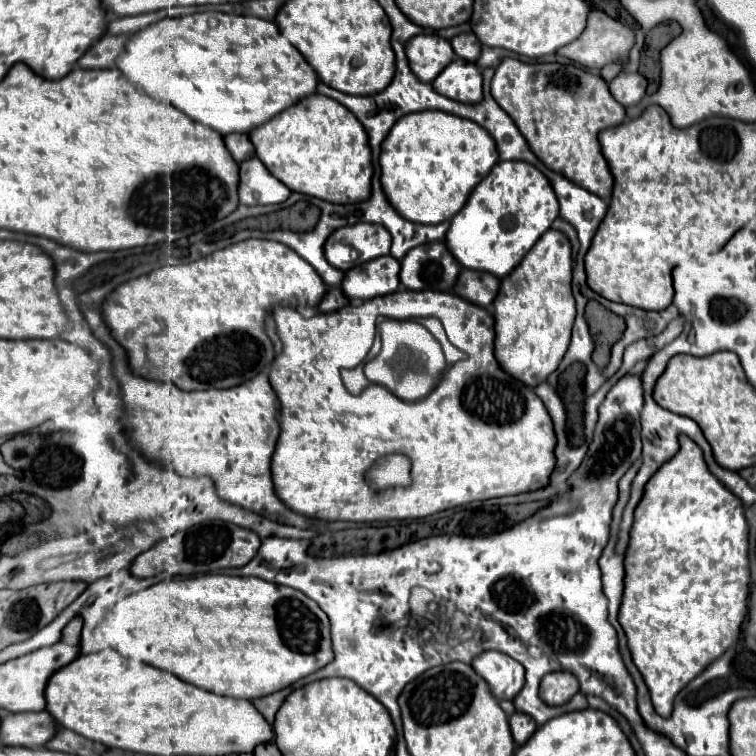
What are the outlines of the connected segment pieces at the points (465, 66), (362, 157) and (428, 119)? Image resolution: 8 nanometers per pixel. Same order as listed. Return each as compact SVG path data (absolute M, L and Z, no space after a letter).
M455 58L435 80L433 86L443 96L461 102L481 102L483 100L483 76L475 62Z
M313 94L299 102L297 106L281 112L271 122L255 128L249 138L257 148L257 158L269 168L269 172L279 178L293 192L301 192L307 196L315 196L327 202L363 202L371 196L371 178L373 178L373 162L371 162L371 146L369 136L361 122L349 112L343 104L323 94Z
M441 110L405 114L381 146L381 186L403 218L417 224L441 224L465 206L471 190L491 172L497 160L493 136L473 120Z

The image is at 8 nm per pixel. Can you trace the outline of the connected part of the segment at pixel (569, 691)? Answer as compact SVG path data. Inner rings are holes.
M551 672L541 680L539 696L549 706L559 706L569 702L579 692L579 680L571 672Z

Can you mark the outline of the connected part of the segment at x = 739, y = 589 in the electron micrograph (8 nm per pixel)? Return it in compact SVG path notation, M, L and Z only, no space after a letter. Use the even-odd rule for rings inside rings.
M679 436L679 444L681 444L681 452L663 464L663 468L659 468L653 474L653 480L649 480L649 484L645 486L645 494L641 504L637 506L635 512L635 522L631 528L631 540L629 540L629 548L627 548L627 556L625 556L625 596L621 602L621 612L619 612L619 622L627 634L627 644L633 656L633 662L637 664L639 672L645 678L645 684L649 686L651 692L651 702L655 706L657 712L661 712L663 718L669 718L673 712L673 700L675 696L695 678L699 676L711 662L715 662L727 648L731 648L741 634L741 624L747 616L747 598L749 598L749 580L751 580L751 572L749 572L749 544L747 544L747 536L749 536L749 526L745 520L745 506L743 502L731 492L727 490L707 468L705 458L701 448L689 438L689 436Z

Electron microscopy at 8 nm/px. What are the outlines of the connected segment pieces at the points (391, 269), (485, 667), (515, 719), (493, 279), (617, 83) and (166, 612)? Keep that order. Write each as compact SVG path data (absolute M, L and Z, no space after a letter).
M381 256L345 272L341 284L349 300L369 300L399 290L399 260Z
M483 652L473 660L473 668L483 676L497 700L513 700L525 684L525 668L503 652Z
M515 712L509 718L509 724L511 724L511 732L513 732L513 738L515 738L517 746L523 746L533 736L533 732L537 730L535 720L531 720L531 716L521 714L521 712Z
M463 270L455 284L455 292L473 304L489 308L499 292L499 284L501 280L497 280L497 276L489 276L489 272Z
M621 72L611 84L609 84L611 94L623 104L623 106L633 106L641 102L647 90L647 80L641 74L629 74Z
M205 574L205 576L195 576L195 578L169 578L163 580L147 590L135 592L133 596L127 596L125 600L117 602L115 608L109 612L109 616L103 620L101 624L105 642L117 650L121 656L125 658L133 658L151 666L157 666L161 670L167 670L175 676L179 676L183 682L189 682L193 686L199 686L203 690L209 690L213 694L221 694L221 696L233 696L233 698L263 698L269 696L277 690L283 690L291 684L295 684L297 680L321 670L325 664L329 664L333 660L333 646L331 646L331 626L329 626L329 618L327 614L319 608L317 602L313 602L311 598L307 598L303 592L289 588L289 586L277 586L273 582L261 580L261 578L239 578L239 576L225 576L225 574Z

